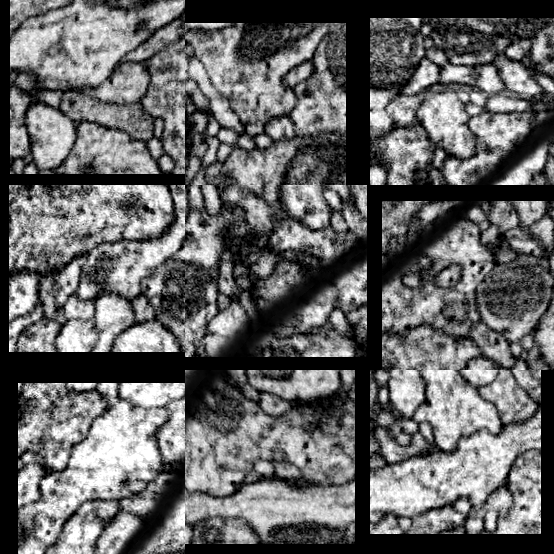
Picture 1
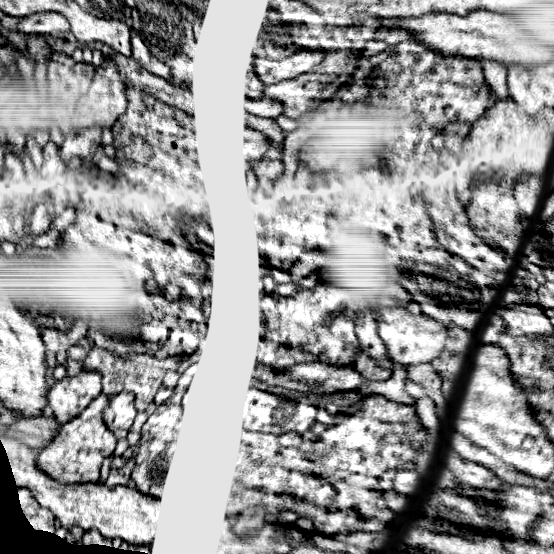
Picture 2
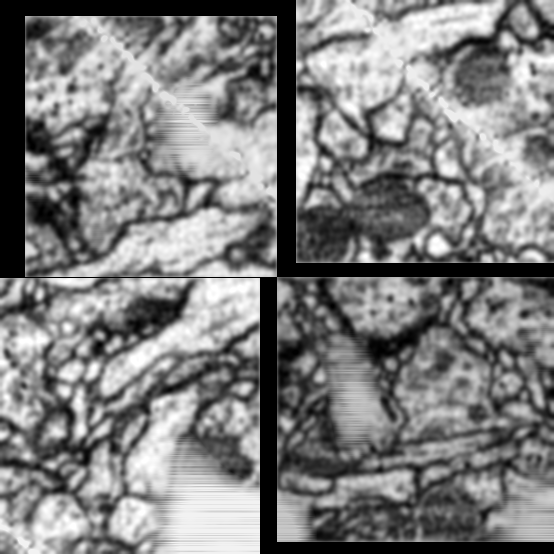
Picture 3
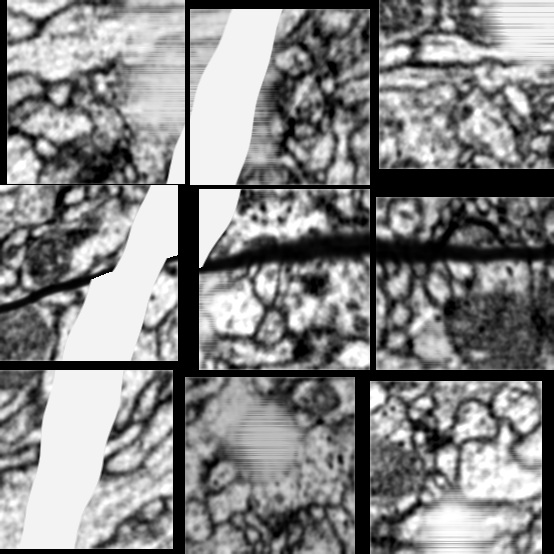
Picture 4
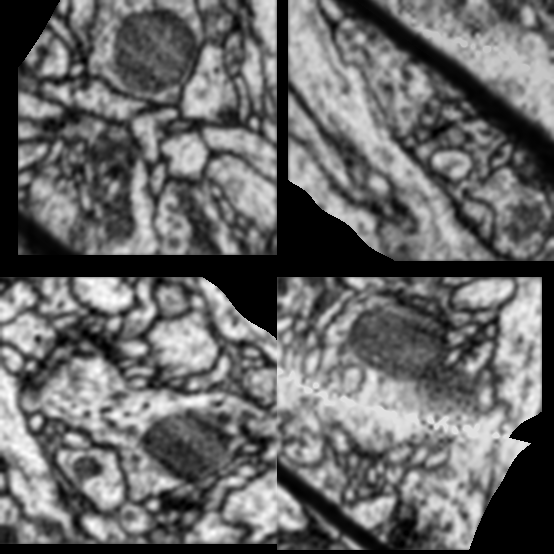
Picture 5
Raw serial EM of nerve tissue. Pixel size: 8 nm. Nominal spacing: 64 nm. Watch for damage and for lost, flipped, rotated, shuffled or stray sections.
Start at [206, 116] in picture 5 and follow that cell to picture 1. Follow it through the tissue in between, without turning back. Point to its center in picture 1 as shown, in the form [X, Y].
[120, 453]

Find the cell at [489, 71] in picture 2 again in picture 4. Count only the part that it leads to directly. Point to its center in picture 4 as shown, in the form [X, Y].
[58, 96]

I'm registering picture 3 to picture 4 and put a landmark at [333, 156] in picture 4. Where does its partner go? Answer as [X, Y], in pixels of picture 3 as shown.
[506, 411]

